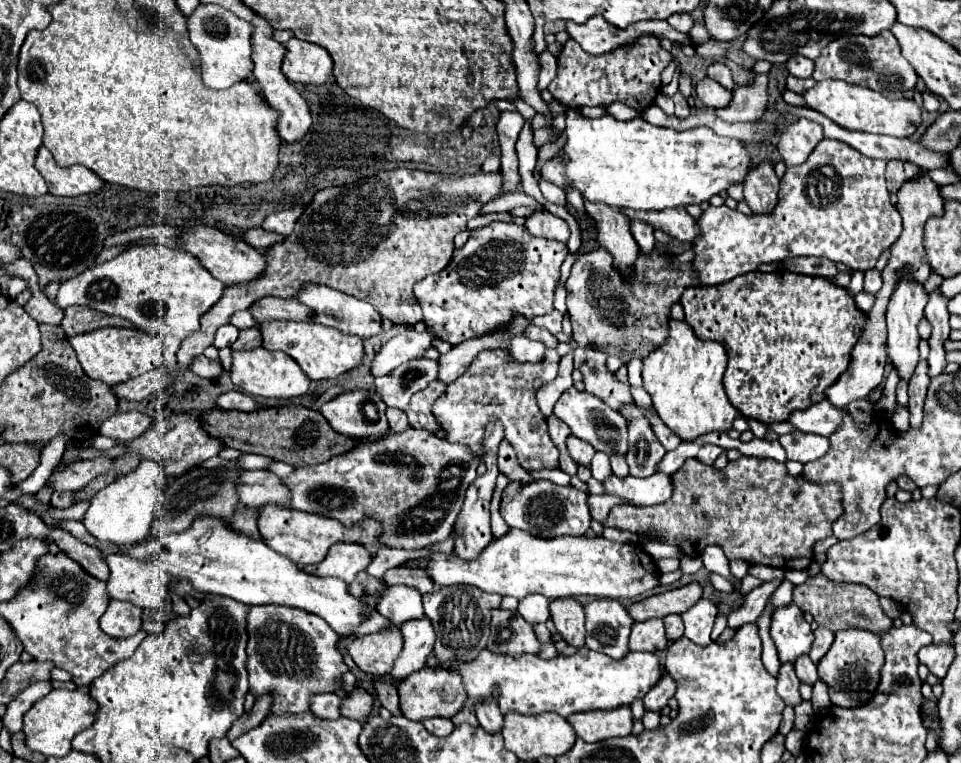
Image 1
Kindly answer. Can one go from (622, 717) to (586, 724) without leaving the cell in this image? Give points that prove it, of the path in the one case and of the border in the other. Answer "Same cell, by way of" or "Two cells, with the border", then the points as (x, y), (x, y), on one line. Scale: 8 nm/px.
Same cell, by way of (604, 720)

